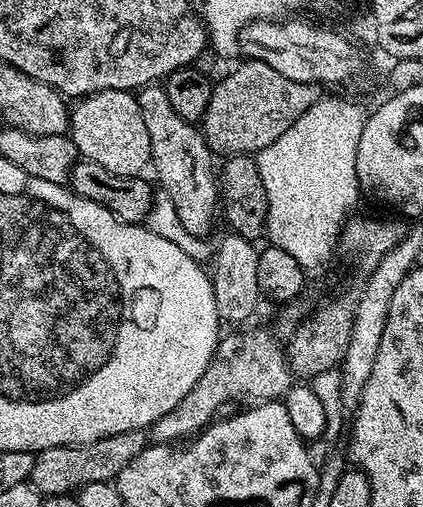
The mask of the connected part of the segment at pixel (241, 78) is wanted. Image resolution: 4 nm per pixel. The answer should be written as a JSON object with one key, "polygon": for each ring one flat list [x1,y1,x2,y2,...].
{"polygon":[[244,58,241,61,229,76,213,83,210,106,202,121,206,142,220,158,248,156,270,146,270,142,278,142,310,106,322,99,321,85,286,78,286,74,278,74,274,66,266,66,264,60]]}

